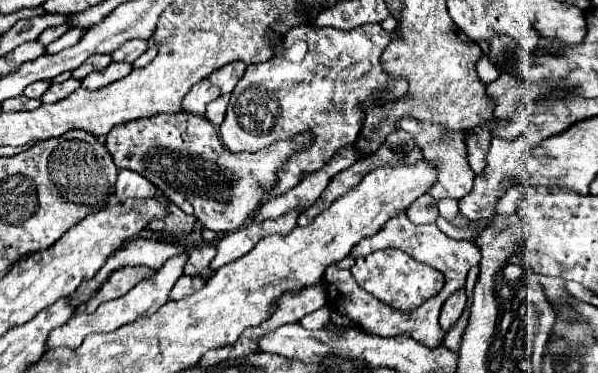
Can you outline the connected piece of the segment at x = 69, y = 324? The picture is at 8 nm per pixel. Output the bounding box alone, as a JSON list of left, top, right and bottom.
[46,253,186,351]

